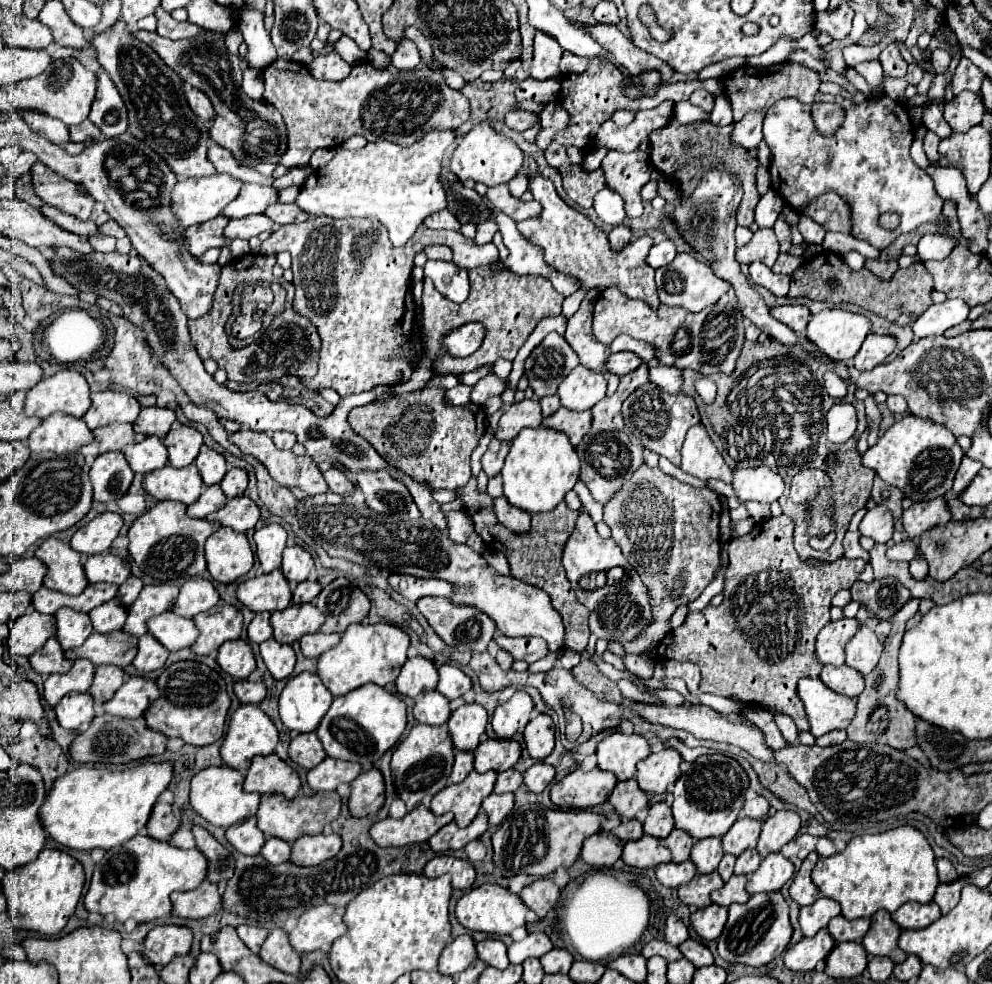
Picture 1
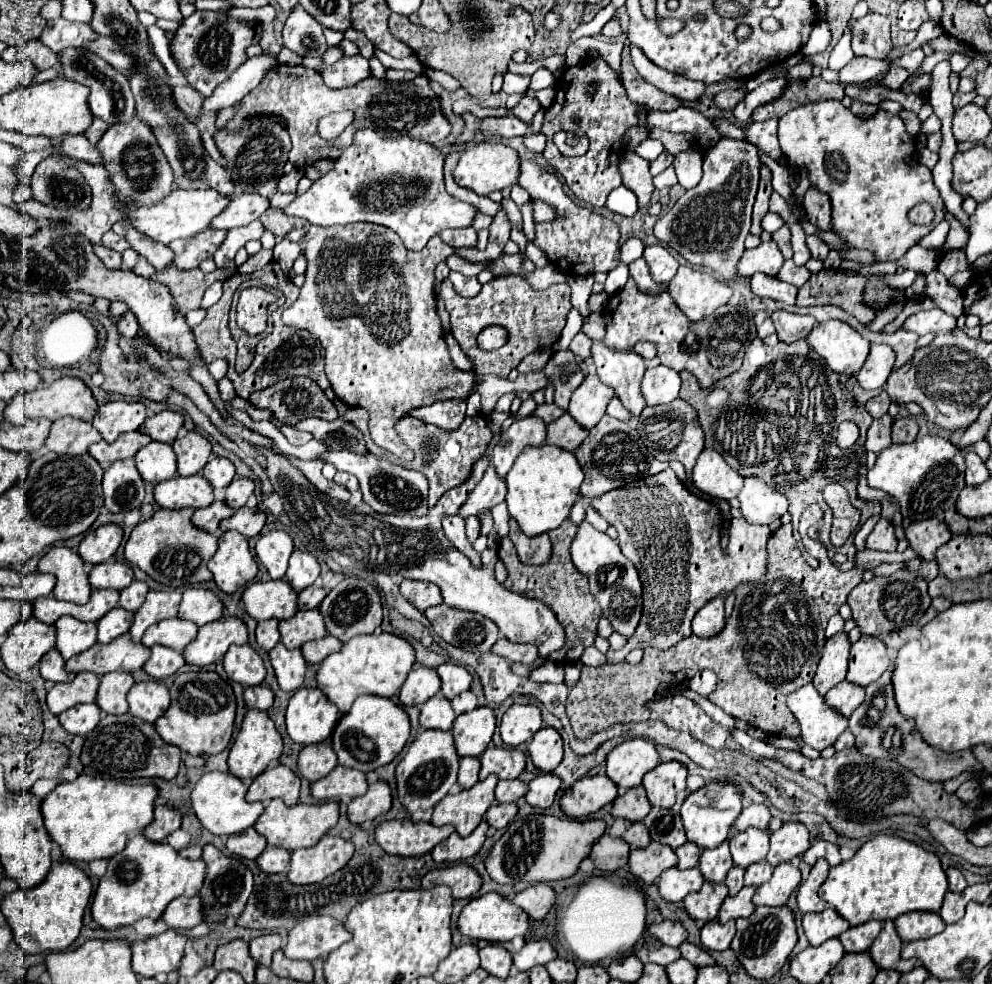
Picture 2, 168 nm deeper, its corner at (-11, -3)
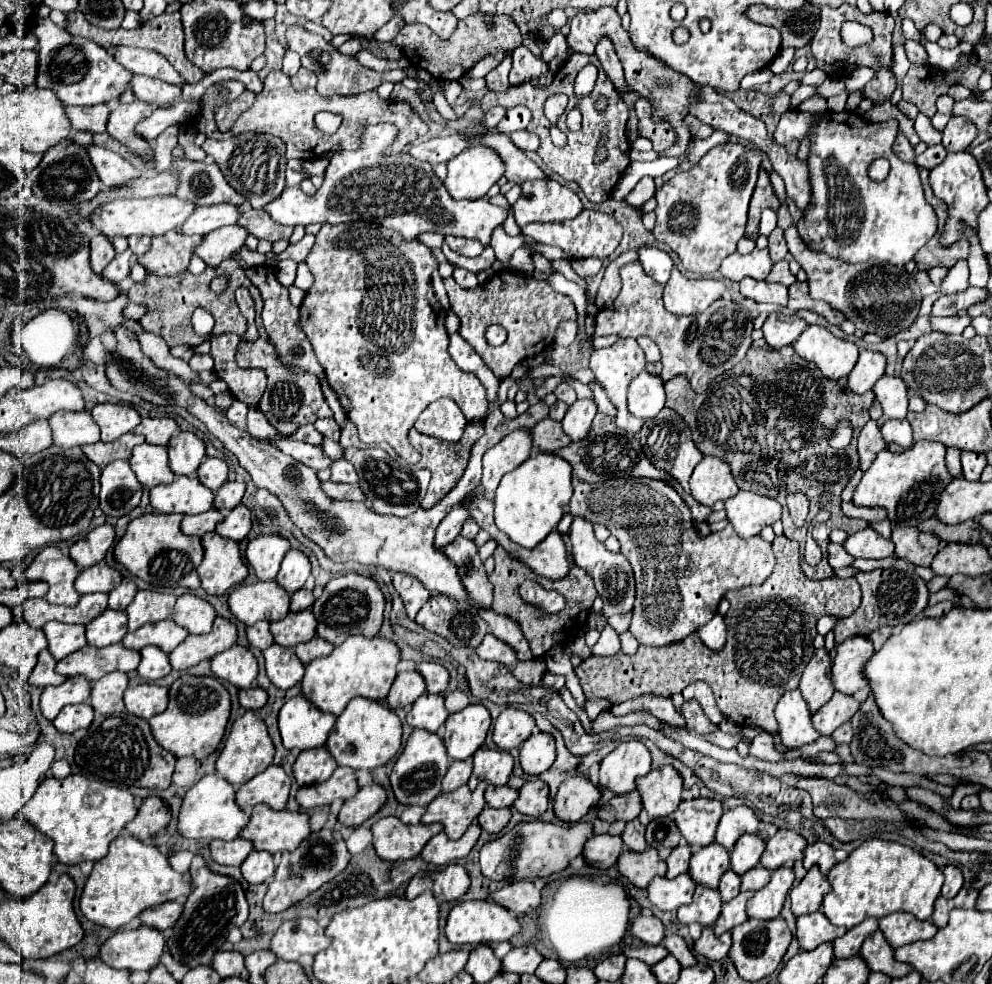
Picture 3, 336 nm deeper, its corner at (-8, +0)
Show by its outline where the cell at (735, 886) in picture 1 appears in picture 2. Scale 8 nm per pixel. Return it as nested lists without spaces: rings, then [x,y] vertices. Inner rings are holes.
[[[745,886],[737,896],[727,896],[723,900],[723,906],[719,910],[719,922],[725,924],[727,920],[737,920],[737,918],[749,918],[755,910],[751,898],[753,898],[755,888]]]

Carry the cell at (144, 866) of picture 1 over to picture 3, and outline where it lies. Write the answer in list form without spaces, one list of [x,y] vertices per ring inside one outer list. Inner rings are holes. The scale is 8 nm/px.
[[[122,831],[110,843],[110,853],[94,863],[80,897],[80,911],[88,921],[116,931],[138,917],[144,909],[162,905],[166,901],[186,899],[190,889],[190,877],[176,873],[170,867],[168,857],[162,855],[156,845],[146,845],[130,833]]]

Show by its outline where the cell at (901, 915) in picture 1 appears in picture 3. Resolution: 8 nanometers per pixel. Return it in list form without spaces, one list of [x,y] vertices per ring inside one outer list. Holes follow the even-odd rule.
[[[902,911],[882,917],[880,929],[894,949],[914,943],[914,941],[920,941],[920,939],[930,939],[938,931],[930,919],[920,921],[912,913],[902,913]]]

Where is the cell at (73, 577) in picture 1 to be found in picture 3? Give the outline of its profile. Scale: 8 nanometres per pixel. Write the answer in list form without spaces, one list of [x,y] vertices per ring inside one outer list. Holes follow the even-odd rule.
[[[56,545],[44,547],[34,557],[30,567],[24,571],[24,577],[28,581],[46,581],[50,585],[48,595],[46,595],[48,603],[72,607],[80,601],[80,595],[74,589],[74,581],[78,577],[78,567]]]

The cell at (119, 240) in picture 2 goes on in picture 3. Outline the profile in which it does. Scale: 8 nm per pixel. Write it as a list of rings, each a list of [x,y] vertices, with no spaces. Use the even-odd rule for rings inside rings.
[[[98,233],[90,239],[90,265],[96,273],[100,273],[114,259],[114,255],[114,245],[106,235]]]

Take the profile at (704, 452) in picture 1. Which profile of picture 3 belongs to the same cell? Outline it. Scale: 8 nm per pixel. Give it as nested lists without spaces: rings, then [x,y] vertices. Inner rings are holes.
[[[702,457],[690,477],[690,493],[702,505],[714,505],[718,499],[728,499],[738,493],[730,465],[718,457]]]

